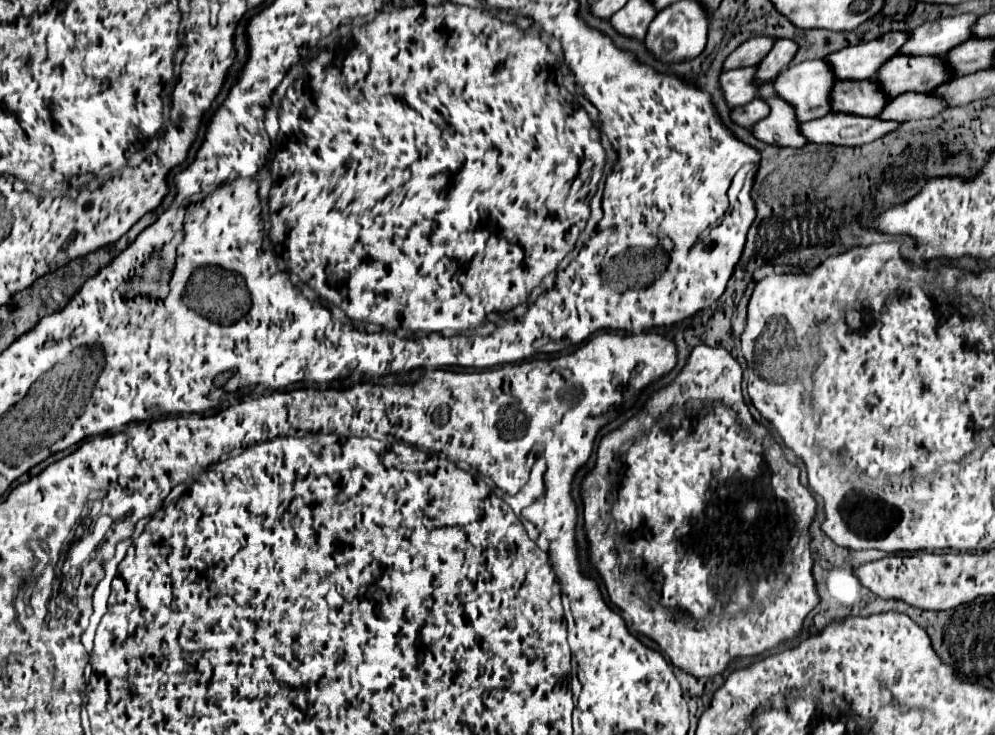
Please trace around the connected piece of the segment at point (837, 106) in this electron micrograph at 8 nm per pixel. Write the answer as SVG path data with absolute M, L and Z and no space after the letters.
M872 80L838 82L830 98L834 98L834 110L858 116L878 116L888 102L880 86Z

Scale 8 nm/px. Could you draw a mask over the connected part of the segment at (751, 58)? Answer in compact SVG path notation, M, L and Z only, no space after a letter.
M758 36L758 38L750 38L750 40L742 42L742 44L724 60L722 72L758 64L758 62L768 54L768 50L772 48L772 44L774 44L774 40L772 40L772 38L766 38L766 36Z

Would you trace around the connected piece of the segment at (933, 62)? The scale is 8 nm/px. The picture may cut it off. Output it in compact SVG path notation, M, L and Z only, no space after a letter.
M894 56L874 76L888 90L888 98L904 92L930 92L950 80L950 70L940 56Z

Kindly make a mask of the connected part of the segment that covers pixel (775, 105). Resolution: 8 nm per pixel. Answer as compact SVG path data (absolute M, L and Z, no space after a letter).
M768 98L766 104L770 106L770 114L752 128L752 134L770 146L802 148L806 144L806 138L798 132L794 108L780 98Z

